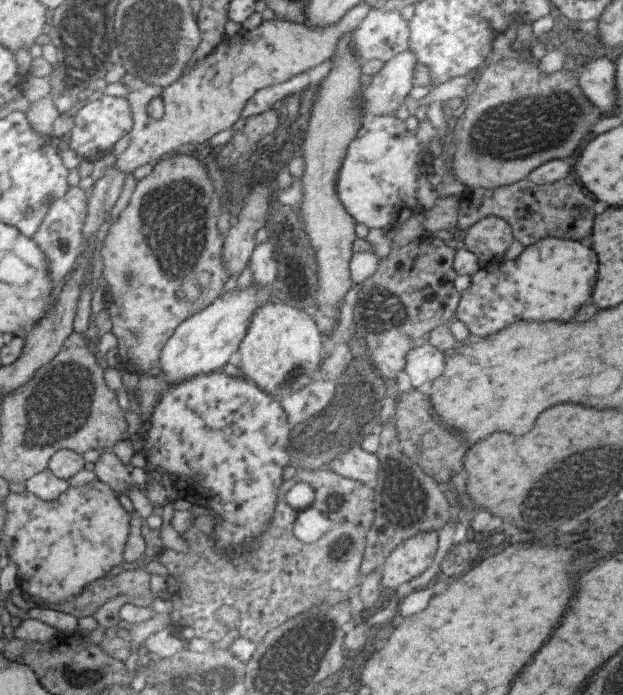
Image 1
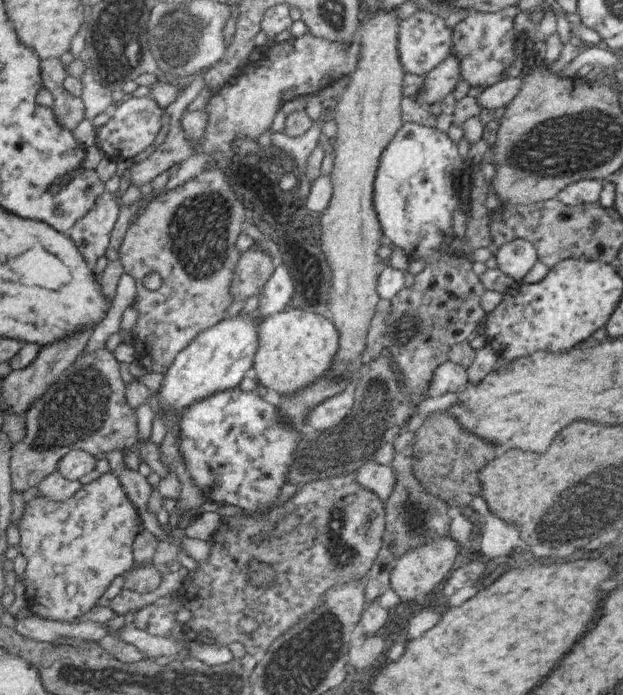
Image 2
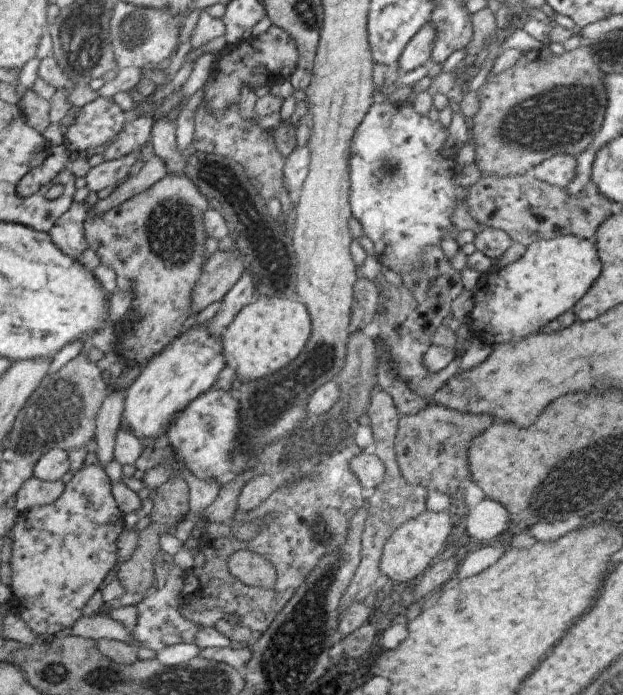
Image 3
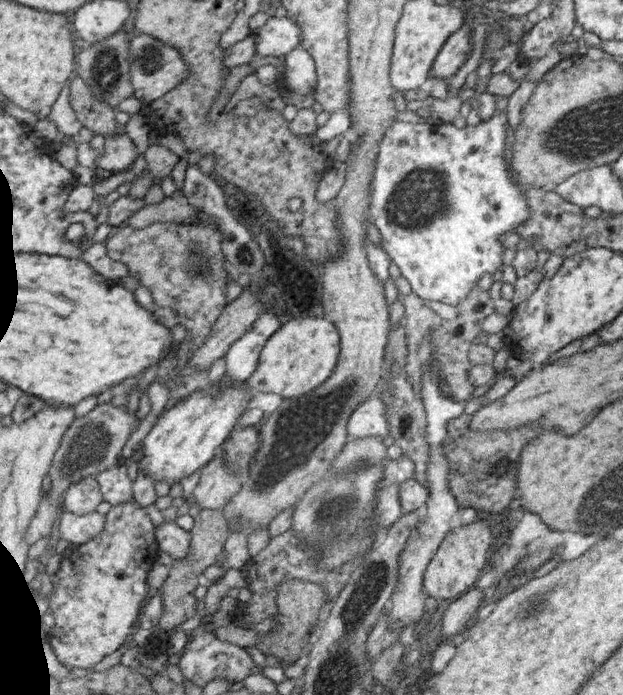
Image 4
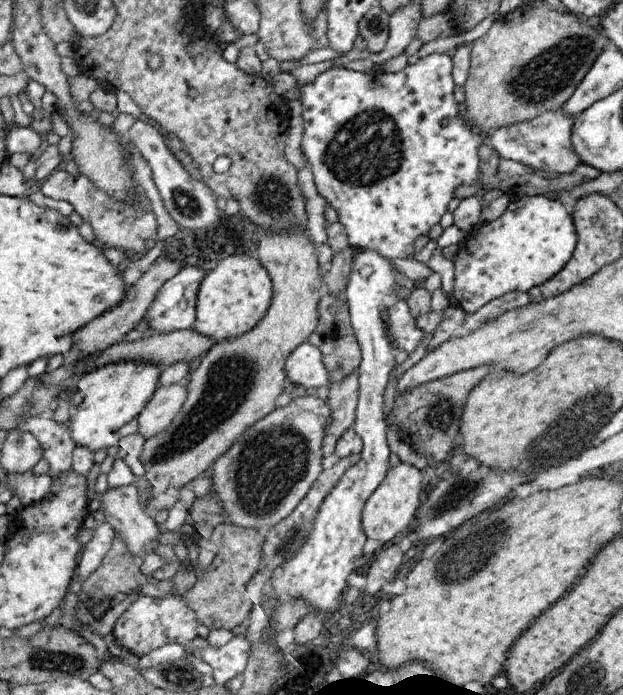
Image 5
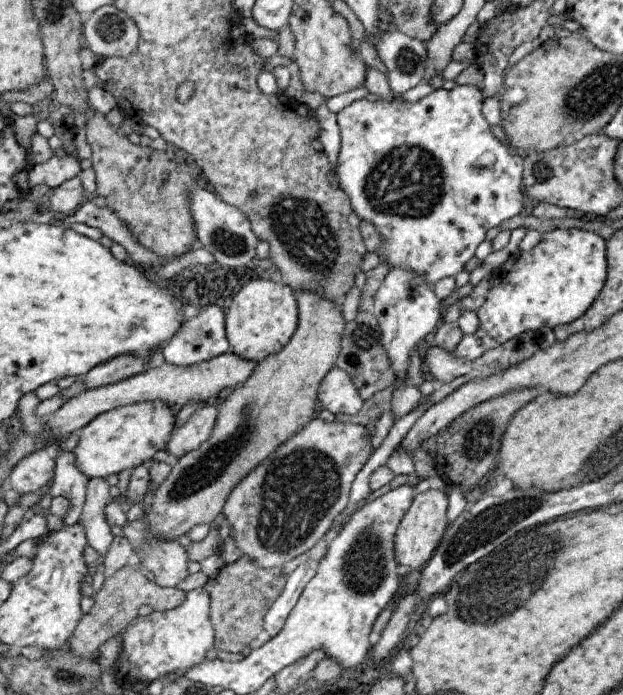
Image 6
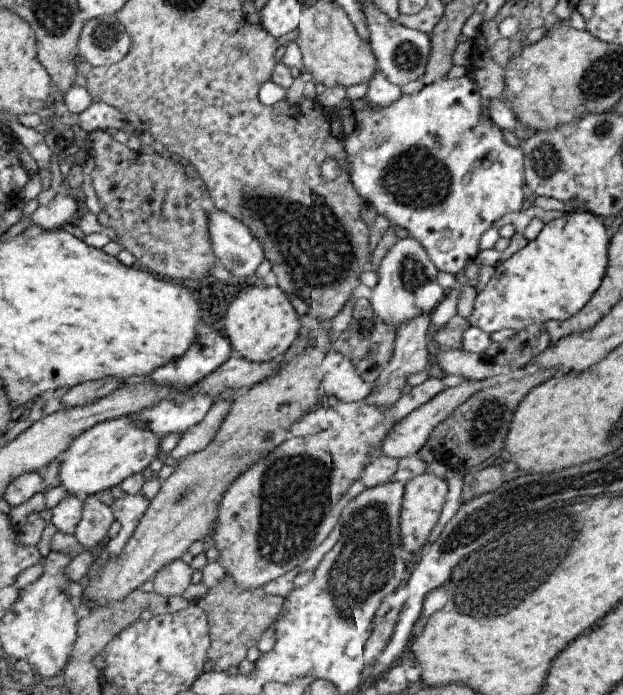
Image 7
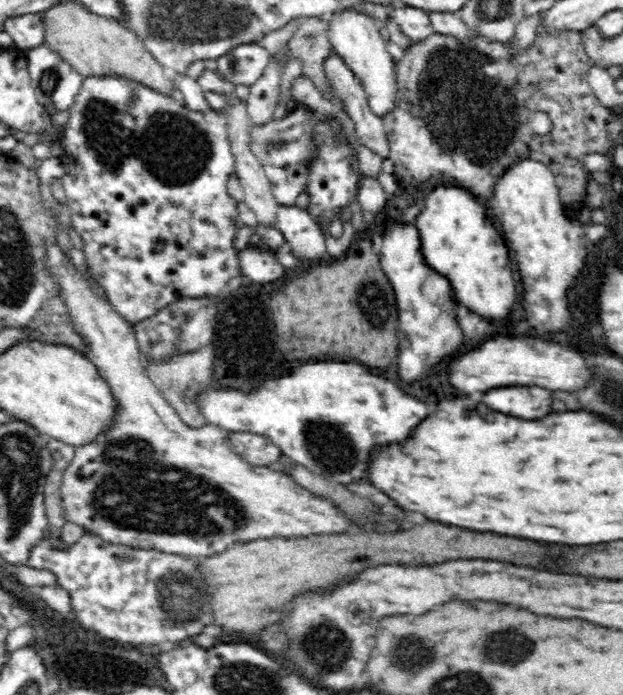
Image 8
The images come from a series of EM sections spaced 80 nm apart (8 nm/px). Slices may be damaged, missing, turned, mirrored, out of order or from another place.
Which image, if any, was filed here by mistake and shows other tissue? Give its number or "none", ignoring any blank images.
8

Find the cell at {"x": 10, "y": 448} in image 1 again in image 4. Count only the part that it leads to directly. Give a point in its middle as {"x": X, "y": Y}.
{"x": 94, "y": 441}

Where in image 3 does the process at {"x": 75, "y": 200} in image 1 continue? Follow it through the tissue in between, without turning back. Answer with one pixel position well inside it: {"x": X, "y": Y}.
{"x": 69, "y": 234}

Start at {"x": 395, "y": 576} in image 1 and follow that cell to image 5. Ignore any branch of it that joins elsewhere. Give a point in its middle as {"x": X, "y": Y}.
{"x": 386, "y": 513}

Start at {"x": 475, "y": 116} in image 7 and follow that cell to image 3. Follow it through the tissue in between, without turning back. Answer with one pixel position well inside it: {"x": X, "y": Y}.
{"x": 403, "y": 185}

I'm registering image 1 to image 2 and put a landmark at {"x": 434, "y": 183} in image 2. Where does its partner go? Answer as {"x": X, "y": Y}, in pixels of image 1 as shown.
{"x": 405, "y": 168}

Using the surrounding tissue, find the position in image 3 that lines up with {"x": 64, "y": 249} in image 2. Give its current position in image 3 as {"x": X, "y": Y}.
{"x": 38, "y": 250}

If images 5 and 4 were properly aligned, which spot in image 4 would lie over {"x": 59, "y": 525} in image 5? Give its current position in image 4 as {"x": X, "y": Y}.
{"x": 118, "y": 570}

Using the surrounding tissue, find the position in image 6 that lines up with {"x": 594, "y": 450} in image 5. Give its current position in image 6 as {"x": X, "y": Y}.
{"x": 622, "y": 483}

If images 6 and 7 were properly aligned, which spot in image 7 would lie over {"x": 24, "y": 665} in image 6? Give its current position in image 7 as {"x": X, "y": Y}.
{"x": 25, "y": 674}

